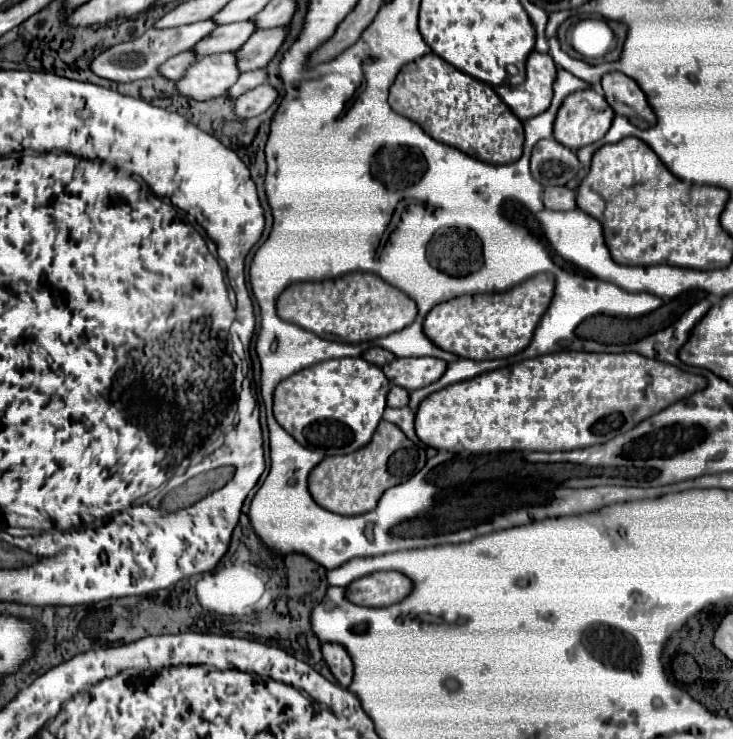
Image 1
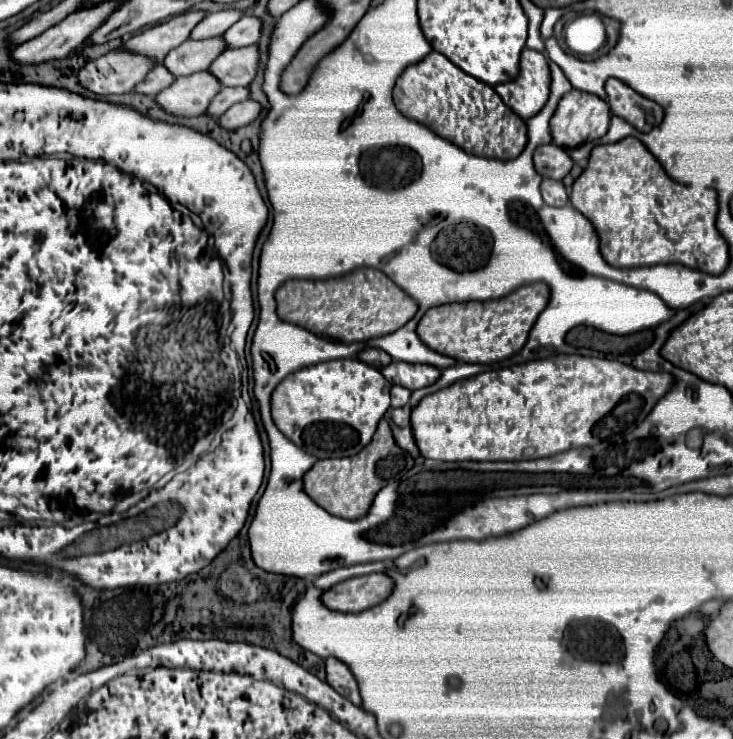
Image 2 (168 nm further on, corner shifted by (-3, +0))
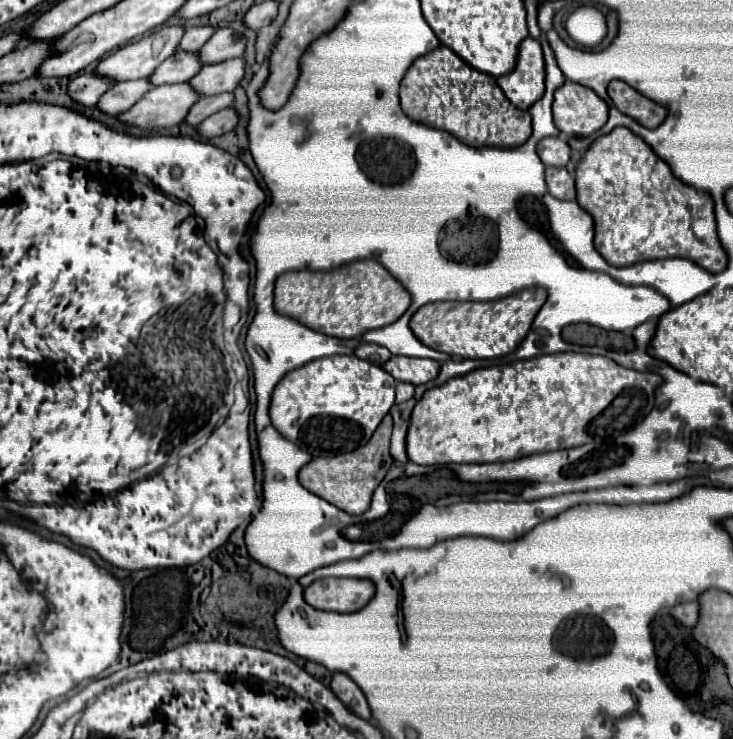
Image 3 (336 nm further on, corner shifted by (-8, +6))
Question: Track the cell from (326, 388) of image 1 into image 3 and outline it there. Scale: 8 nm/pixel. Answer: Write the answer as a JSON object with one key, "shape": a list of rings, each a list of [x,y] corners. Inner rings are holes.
{"shape":[[[327,356],[307,362],[299,370],[291,370],[273,390],[269,416],[273,428],[289,438],[295,446],[309,452],[311,456],[337,456],[361,448],[369,442],[375,428],[383,420],[383,416],[395,404],[395,380],[377,364],[367,360],[359,360],[357,356]]]}

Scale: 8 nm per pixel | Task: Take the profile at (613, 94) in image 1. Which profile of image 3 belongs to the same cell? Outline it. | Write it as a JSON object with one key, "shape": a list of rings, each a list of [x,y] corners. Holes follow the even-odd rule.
{"shape":[[[613,80],[609,84],[607,94],[619,112],[635,118],[645,128],[651,128],[651,130],[657,128],[667,116],[665,106],[645,98],[643,94],[639,94],[637,90],[633,90],[631,86],[627,86],[621,80]]]}

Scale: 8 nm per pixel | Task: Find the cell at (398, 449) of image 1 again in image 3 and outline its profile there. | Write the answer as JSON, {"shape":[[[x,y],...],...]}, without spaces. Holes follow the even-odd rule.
{"shape":[[[387,414],[377,432],[373,434],[373,438],[365,446],[361,446],[361,450],[353,450],[353,454],[339,454],[333,458],[313,458],[299,472],[301,486],[313,492],[315,496],[321,496],[329,504],[341,508],[347,514],[363,514],[371,504],[373,490],[379,486],[379,482],[393,464],[393,458],[389,454],[391,426],[393,422]]]}

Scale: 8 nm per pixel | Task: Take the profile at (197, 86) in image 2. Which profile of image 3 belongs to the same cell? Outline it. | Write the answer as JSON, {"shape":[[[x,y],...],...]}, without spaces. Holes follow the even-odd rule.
{"shape":[[[167,84],[151,88],[137,104],[117,116],[127,126],[141,128],[145,132],[163,130],[179,124],[189,108],[195,104],[197,92],[189,84]]]}

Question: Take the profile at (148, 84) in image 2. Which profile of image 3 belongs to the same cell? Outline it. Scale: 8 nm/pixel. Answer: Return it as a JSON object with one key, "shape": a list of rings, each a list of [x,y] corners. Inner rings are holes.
{"shape":[[[147,78],[141,80],[129,80],[129,82],[119,82],[115,86],[111,86],[97,102],[97,110],[109,114],[109,116],[117,116],[121,114],[121,110],[129,110],[135,102],[139,102],[139,98],[151,88]]]}

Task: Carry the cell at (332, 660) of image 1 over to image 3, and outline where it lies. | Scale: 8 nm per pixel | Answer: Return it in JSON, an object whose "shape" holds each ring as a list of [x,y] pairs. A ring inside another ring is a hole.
{"shape":[[[333,674],[333,680],[331,680],[331,690],[333,694],[353,712],[357,714],[359,718],[363,720],[371,720],[371,710],[369,710],[369,704],[363,696],[363,692],[359,690],[359,686],[345,674]]]}

